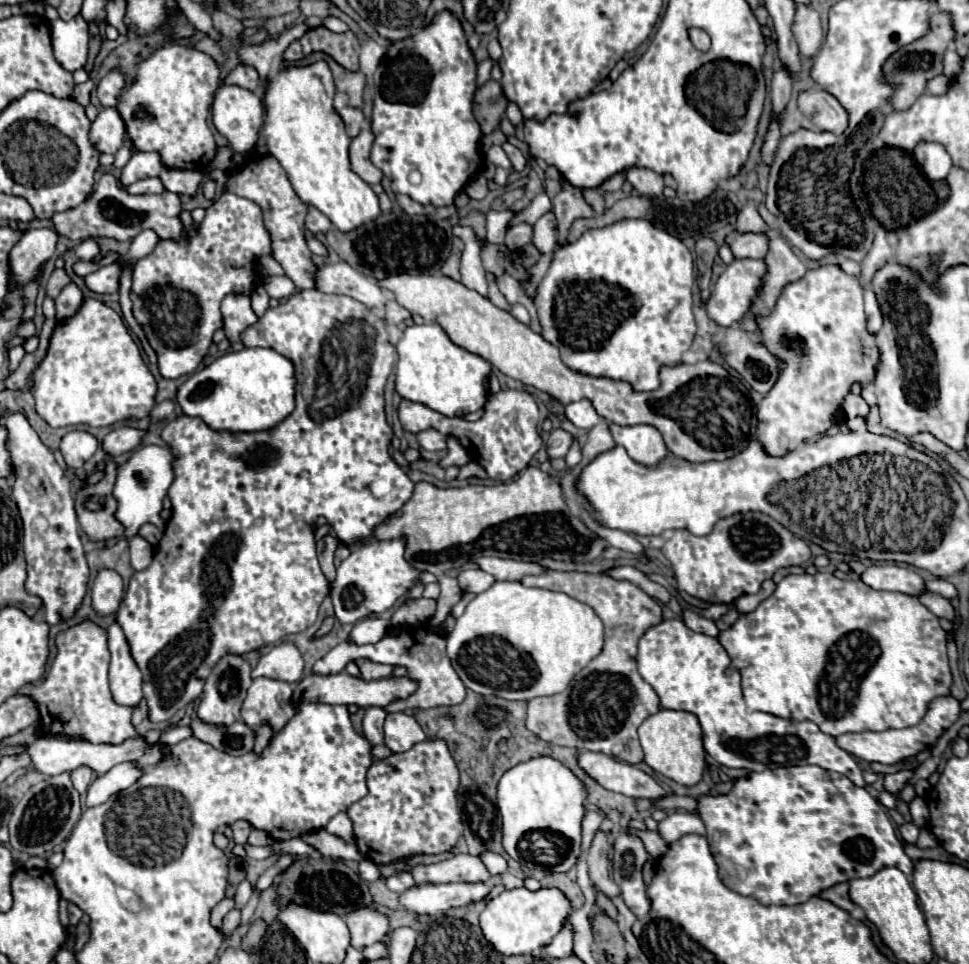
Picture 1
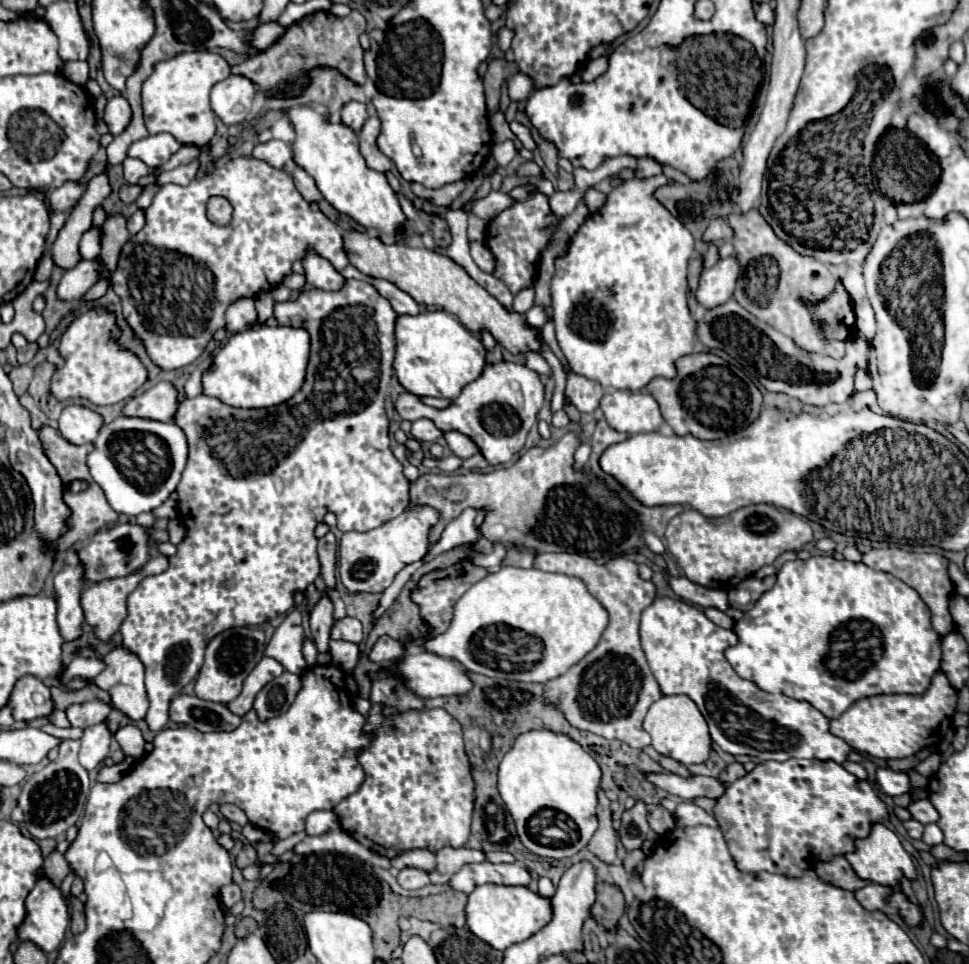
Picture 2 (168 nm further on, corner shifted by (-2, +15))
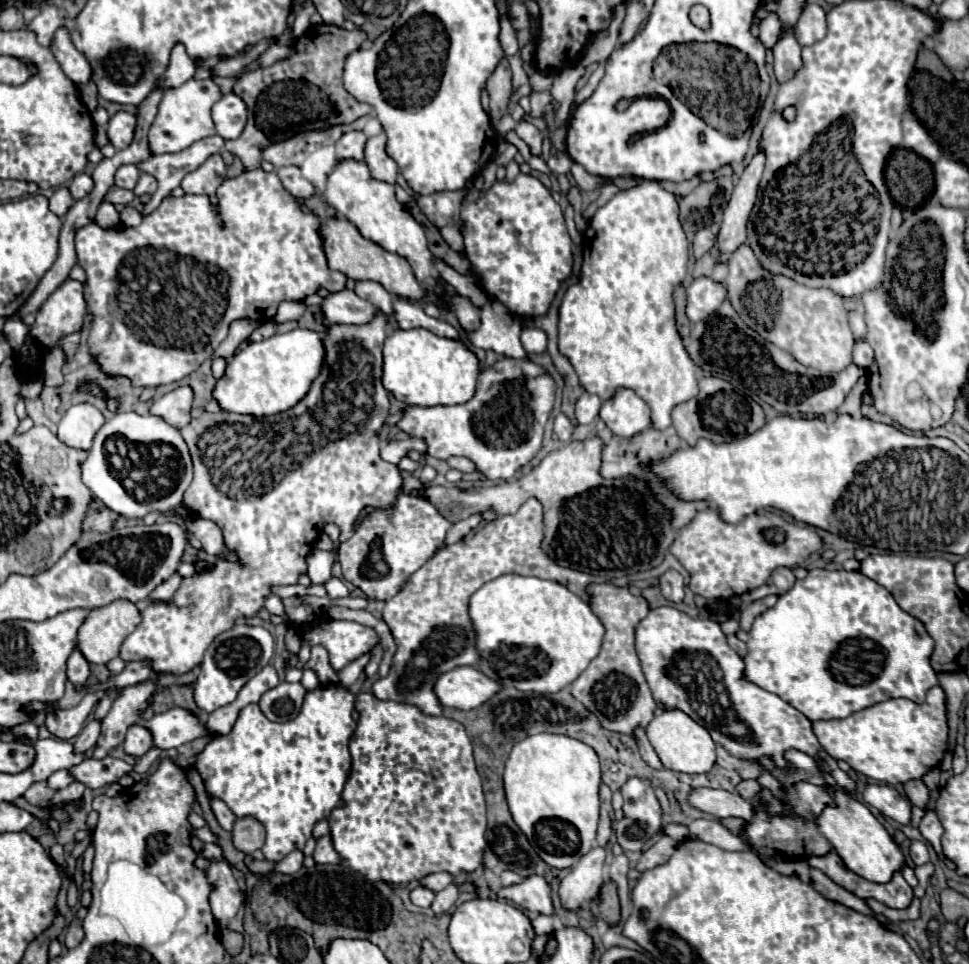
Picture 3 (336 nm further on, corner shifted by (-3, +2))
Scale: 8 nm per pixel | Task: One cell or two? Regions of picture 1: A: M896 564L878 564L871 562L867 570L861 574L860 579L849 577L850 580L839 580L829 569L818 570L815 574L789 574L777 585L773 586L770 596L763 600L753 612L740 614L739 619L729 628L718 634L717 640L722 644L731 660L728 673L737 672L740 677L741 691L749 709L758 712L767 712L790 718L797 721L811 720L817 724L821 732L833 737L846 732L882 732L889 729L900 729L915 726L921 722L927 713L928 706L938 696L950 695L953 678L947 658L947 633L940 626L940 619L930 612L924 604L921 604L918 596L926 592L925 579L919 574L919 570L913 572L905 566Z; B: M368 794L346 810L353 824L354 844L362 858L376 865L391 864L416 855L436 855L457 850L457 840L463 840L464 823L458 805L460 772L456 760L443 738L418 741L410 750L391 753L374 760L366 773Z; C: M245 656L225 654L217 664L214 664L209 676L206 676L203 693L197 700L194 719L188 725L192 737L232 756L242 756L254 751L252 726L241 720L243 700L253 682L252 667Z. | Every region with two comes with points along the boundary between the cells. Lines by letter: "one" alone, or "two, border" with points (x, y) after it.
A: two, border (860, 578), (874, 589), (899, 591), (917, 597)
B: one
C: two, border (195, 716), (208, 723), (215, 724), (230, 724), (235, 720), (240, 720)

